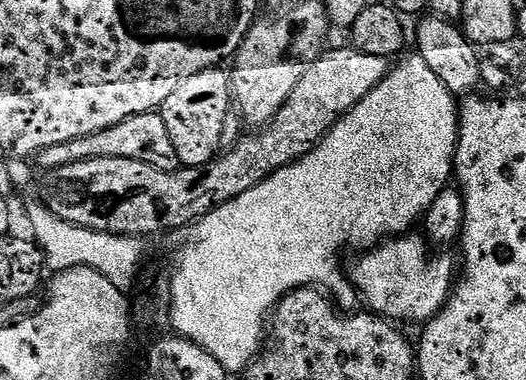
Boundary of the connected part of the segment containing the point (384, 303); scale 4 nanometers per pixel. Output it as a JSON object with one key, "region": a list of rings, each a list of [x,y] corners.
{"region":[[[404,233],[388,238],[378,245],[364,250],[363,255],[351,267],[349,282],[367,302],[366,310],[388,321],[404,319],[407,323],[426,324],[449,297],[455,267],[447,255],[427,256],[428,244],[422,238]]]}

